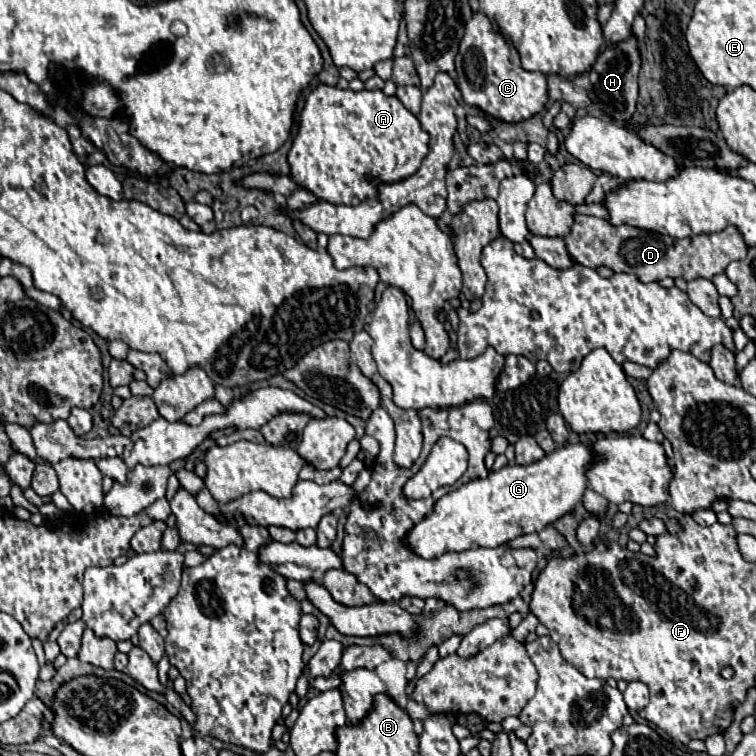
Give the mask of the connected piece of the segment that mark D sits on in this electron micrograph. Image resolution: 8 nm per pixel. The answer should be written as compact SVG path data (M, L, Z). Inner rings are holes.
M575 215L571 233L565 237L571 257L591 269L601 265L613 269L615 273L633 273L643 283L661 281L665 277L683 277L693 281L699 277L711 279L717 273L723 273L731 261L747 257L747 243L737 227L725 227L717 233L701 233L687 239L673 239L669 235L637 229L631 225L611 225L607 219L597 219L589 215Z

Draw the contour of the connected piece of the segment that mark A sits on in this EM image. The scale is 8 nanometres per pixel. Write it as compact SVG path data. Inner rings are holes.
M319 85L311 91L303 111L299 133L289 151L291 179L311 191L317 199L335 205L359 205L365 199L377 197L381 183L397 183L411 177L429 151L429 133L421 131L419 119L403 107L397 97L387 97L383 91L351 91L329 85Z

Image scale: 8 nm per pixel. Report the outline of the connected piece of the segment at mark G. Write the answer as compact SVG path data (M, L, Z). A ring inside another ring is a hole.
M577 443L559 447L531 465L507 465L491 471L487 479L465 483L443 495L433 505L433 511L407 531L403 543L423 559L437 559L449 551L499 547L523 533L541 531L579 505L587 485L585 471L589 465L591 449Z

